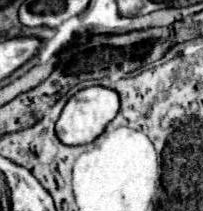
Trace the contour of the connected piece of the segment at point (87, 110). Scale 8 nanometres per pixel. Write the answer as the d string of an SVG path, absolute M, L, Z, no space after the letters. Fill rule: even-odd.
M89 87L89 89L83 89L79 93L75 93L67 105L63 107L59 119L57 119L57 125L55 125L55 133L57 133L57 139L63 143L63 145L87 145L91 141L95 141L107 127L107 123L117 115L119 111L119 95L107 87Z

